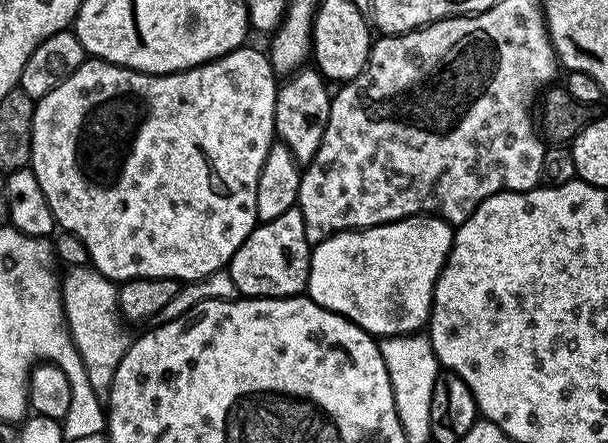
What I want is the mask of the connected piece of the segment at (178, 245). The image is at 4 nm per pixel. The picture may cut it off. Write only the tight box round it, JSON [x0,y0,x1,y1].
[29,47,279,282]

